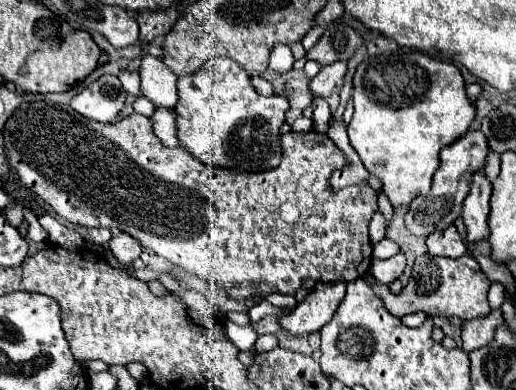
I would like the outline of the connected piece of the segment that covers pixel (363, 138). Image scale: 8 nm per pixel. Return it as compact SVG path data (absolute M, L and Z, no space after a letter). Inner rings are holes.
M421 52L367 56L353 76L353 104L355 112L351 126L347 126L351 146L365 168L381 180L383 194L393 206L407 206L417 196L429 194L431 178L439 166L441 148L459 140L469 130L477 114L475 104L467 96L461 70L451 62L443 62Z

